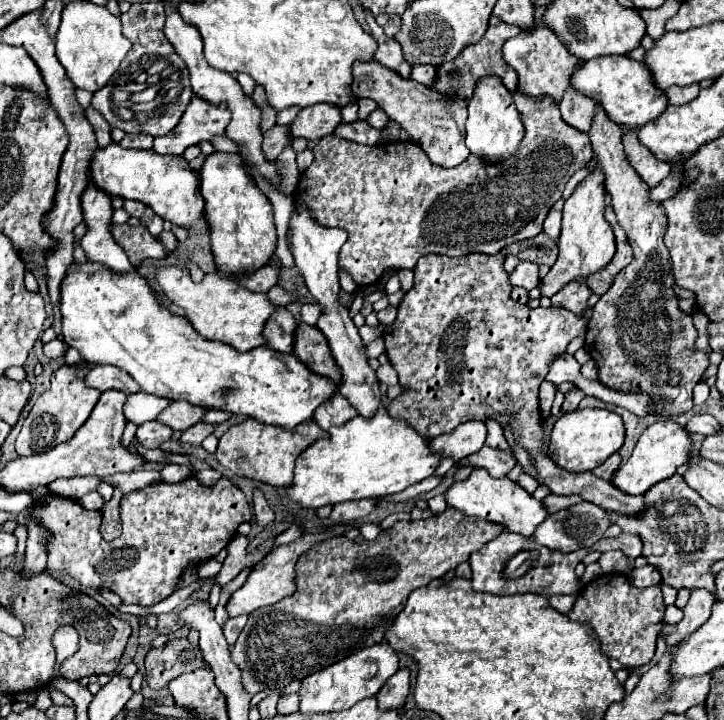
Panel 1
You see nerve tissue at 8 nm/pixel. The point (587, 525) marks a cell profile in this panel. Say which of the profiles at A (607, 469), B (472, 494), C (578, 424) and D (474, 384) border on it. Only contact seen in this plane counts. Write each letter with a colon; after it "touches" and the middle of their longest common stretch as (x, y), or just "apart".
A: apart
B: touches (538, 525)
C: apart
D: touches (595, 504)

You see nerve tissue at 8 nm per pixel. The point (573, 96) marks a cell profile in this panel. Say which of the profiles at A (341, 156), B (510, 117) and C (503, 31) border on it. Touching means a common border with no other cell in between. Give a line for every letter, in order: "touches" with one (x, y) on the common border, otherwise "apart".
A: touches (566, 121)
B: apart
C: apart

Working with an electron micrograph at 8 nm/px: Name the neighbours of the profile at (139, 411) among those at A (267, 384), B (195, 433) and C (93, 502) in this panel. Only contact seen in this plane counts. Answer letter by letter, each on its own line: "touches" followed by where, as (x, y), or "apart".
A: touches (155, 395)
B: apart
C: apart

